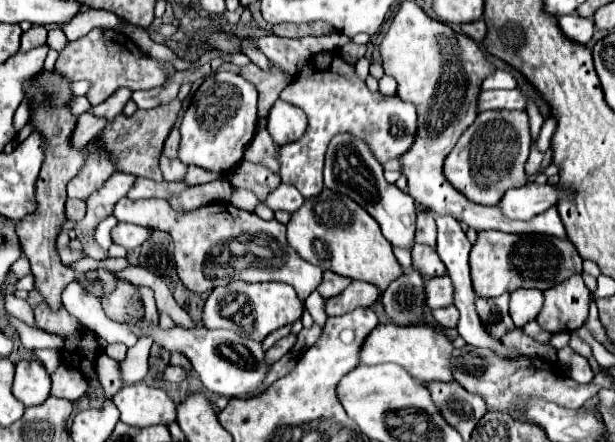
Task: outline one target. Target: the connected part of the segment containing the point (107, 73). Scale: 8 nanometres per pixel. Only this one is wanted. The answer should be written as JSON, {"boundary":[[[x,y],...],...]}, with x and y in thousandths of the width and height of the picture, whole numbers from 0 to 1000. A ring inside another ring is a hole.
{"boundary":[[[151,63],[141,81],[106,100],[106,109],[93,131],[89,154],[119,186],[122,181],[148,186],[148,204],[141,208],[141,222],[150,240],[166,233],[193,199],[246,204],[268,190],[262,140],[229,118],[226,104],[210,81],[187,68],[167,68],[167,63]]]}

